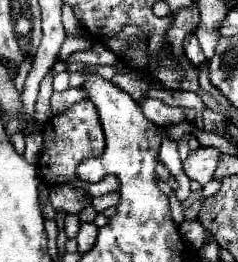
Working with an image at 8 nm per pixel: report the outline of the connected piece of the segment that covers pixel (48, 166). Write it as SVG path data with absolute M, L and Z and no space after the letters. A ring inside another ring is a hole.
M78 101L74 103L68 111L64 111L64 115L54 115L42 131L44 137L44 151L42 157L38 161L38 169L42 179L48 185L56 185L56 183L68 183L72 187L78 187L82 191L88 189L88 193L92 197L98 197L114 191L116 189L116 177L108 175L102 181L97 183L88 183L82 181L76 175L76 167L86 161L86 159L101 156L105 149L105 136L102 131L102 125L98 121L98 113L96 107L90 101Z

